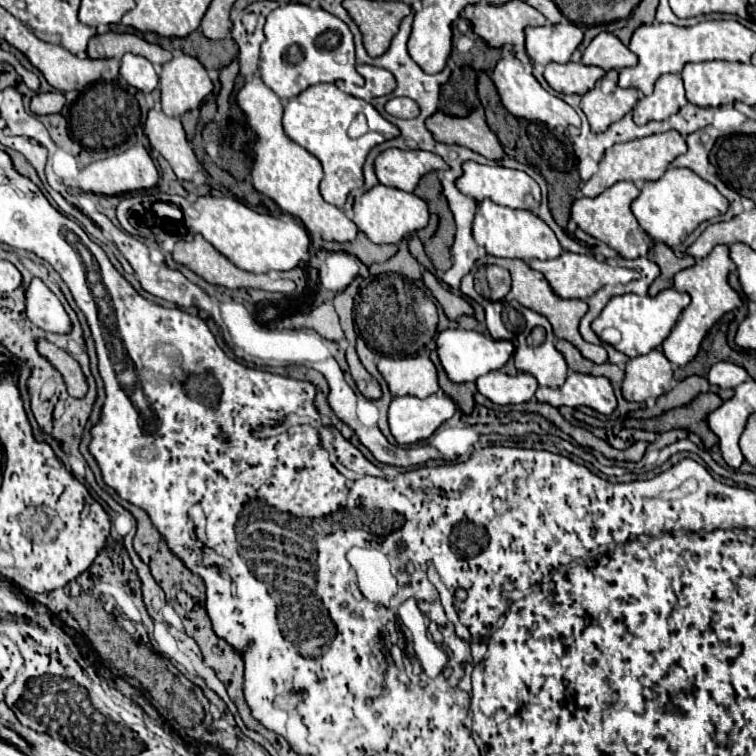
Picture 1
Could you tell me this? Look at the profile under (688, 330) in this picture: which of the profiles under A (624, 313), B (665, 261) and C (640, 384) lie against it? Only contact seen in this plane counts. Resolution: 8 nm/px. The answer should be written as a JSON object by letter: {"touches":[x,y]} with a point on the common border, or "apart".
{"A":{"touches":[680,314]},"B":{"touches":[681,270]},"C":{"touches":[666,357]}}

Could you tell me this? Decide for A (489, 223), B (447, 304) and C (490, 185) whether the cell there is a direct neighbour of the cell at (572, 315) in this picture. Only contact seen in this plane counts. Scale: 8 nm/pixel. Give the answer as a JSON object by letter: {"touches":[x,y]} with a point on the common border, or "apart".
{"A":{"touches":[516,258]},"B":"apart","C":"apart"}

